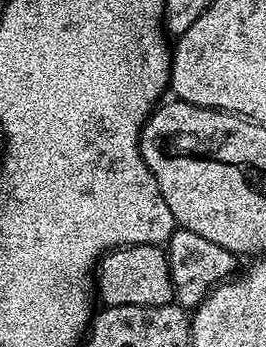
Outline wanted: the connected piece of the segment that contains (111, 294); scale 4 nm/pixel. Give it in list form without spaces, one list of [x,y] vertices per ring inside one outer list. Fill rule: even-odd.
[[[123,245],[119,249],[108,250],[95,270],[95,293],[105,307],[159,307],[170,304],[173,301],[173,284],[166,250],[161,245]]]

